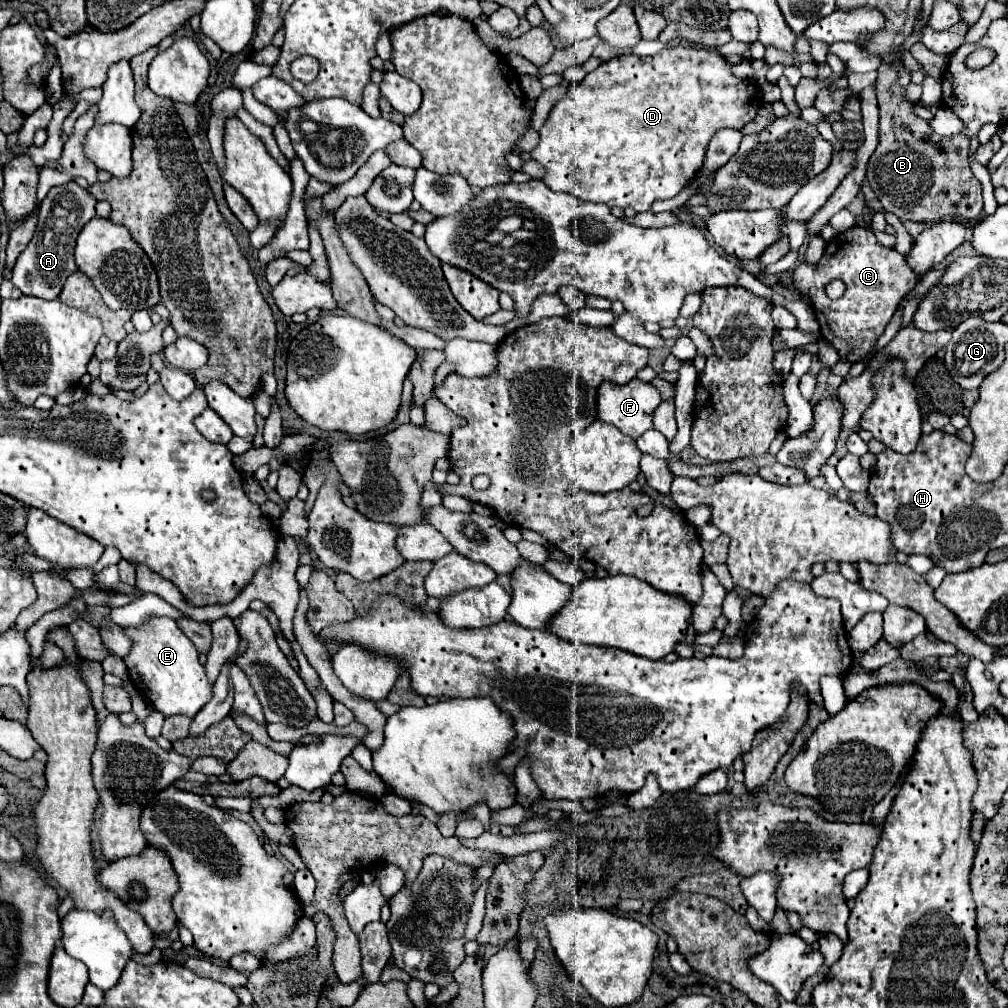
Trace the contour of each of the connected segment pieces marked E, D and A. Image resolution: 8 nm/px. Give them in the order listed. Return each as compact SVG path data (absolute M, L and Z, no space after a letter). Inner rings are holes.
M168 616L150 618L136 628L126 628L126 634L134 644L124 662L140 696L150 700L152 708L164 714L164 718L176 714L194 718L208 704L214 692L204 666L198 662L198 650L188 640L188 636Z
M670 48L656 56L622 54L602 62L582 82L572 84L568 94L554 104L544 126L540 144L530 152L544 168L544 184L554 192L568 192L586 202L602 202L610 208L650 210L656 200L674 198L702 166L706 146L716 130L740 130L754 120L760 108L760 90L752 80L732 76L730 64L720 54Z
M76 182L54 186L48 192L46 200L42 200L38 208L38 228L34 232L34 238L18 256L16 266L12 268L12 282L22 290L22 294L38 296L44 300L58 298L66 276L78 270L74 262L74 244L82 226L96 216L94 206L96 198L88 190L80 188Z

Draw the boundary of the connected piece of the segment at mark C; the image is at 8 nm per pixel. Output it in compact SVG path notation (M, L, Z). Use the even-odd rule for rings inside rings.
M852 226L850 230L836 234L836 240L826 244L820 262L802 262L792 274L792 286L798 294L808 298L808 304L820 322L822 338L838 350L842 362L862 362L864 366L870 366L876 358L876 340L884 334L900 300L914 292L916 284L918 276L908 268L906 258L894 248L882 246L874 232L862 226ZM836 278L846 284L846 292L834 302L828 298L826 286Z

